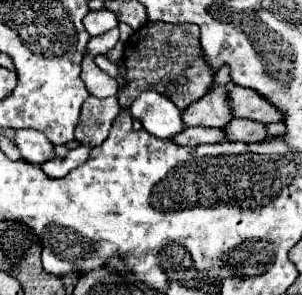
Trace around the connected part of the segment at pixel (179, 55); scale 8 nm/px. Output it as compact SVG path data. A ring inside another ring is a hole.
M147 23L137 33L129 37L123 51L123 65L127 67L125 85L117 93L121 107L131 107L135 93L145 89L165 93L177 109L187 109L199 97L203 97L213 83L213 71L205 63L199 45L199 27L193 23L173 25L173 23Z

